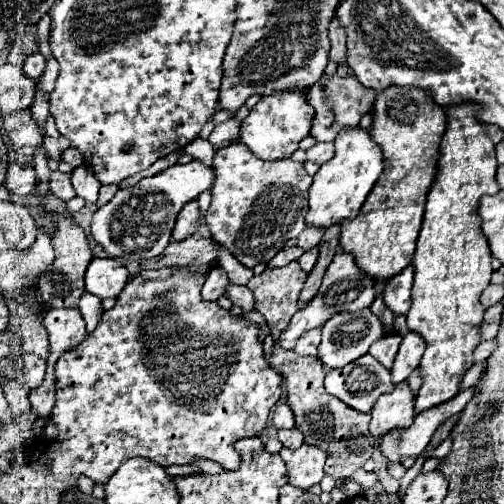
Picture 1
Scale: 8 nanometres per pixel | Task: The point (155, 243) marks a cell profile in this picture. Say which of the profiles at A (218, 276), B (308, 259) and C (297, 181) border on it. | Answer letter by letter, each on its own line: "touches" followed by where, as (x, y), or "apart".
A: apart
B: apart
C: touches (215, 176)

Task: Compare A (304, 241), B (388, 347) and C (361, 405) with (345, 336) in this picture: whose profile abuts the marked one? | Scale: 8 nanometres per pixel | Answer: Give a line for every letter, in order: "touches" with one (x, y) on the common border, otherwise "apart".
A: apart
B: touches (376, 341)
C: touches (349, 362)

